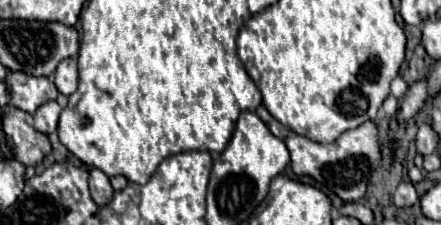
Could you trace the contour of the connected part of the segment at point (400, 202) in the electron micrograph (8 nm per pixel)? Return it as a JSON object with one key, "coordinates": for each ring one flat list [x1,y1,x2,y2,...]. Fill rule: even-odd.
{"coordinates":[[401,182,393,194,393,202,397,208,411,208,419,202,419,195,411,182]]}

